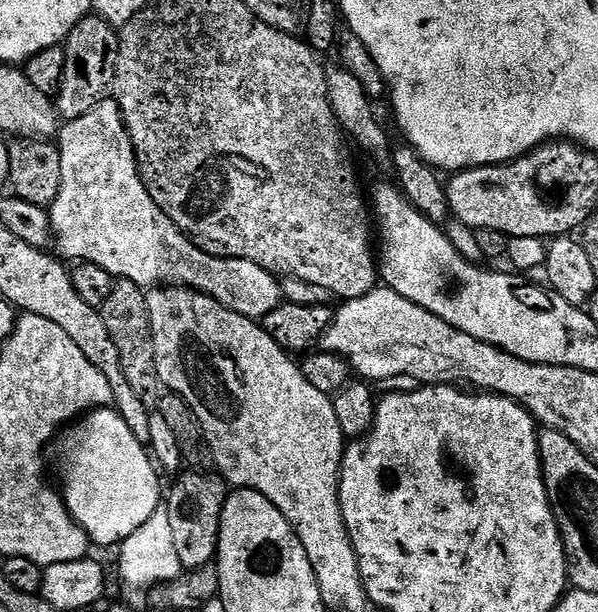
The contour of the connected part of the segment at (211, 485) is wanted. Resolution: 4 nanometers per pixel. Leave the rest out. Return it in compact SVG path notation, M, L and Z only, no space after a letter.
M208 470L185 471L173 479L177 480L173 482L172 489L166 492L170 538L174 538L174 551L178 553L178 562L184 570L201 568L216 559L220 519L230 488L223 475L211 476L210 473Z

